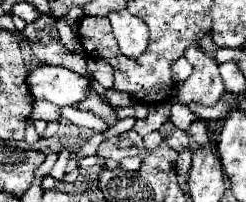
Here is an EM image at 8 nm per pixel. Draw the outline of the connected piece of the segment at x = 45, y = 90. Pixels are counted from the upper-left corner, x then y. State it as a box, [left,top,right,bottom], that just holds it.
[26,66,92,108]

